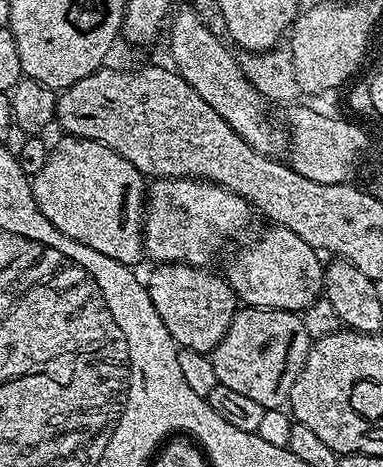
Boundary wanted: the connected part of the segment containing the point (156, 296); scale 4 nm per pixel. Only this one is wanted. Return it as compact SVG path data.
M159 263L153 268L150 279L145 280L146 291L152 297L152 305L156 305L156 313L160 313L160 321L164 321L164 329L168 329L170 338L183 351L205 351L207 353L220 345L220 337L228 333L228 325L232 325L232 317L240 310L236 293L221 274L213 275L205 266L194 267L191 263Z

